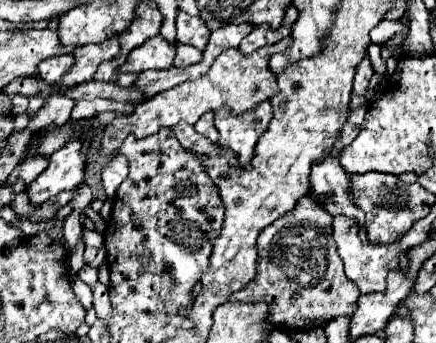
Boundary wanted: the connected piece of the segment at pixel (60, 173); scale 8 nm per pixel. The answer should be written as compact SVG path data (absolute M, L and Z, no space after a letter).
M72 138L70 142L66 142L66 146L62 146L50 156L48 168L26 188L30 202L34 206L46 202L62 190L72 190L84 182L86 164L80 152L82 140Z

